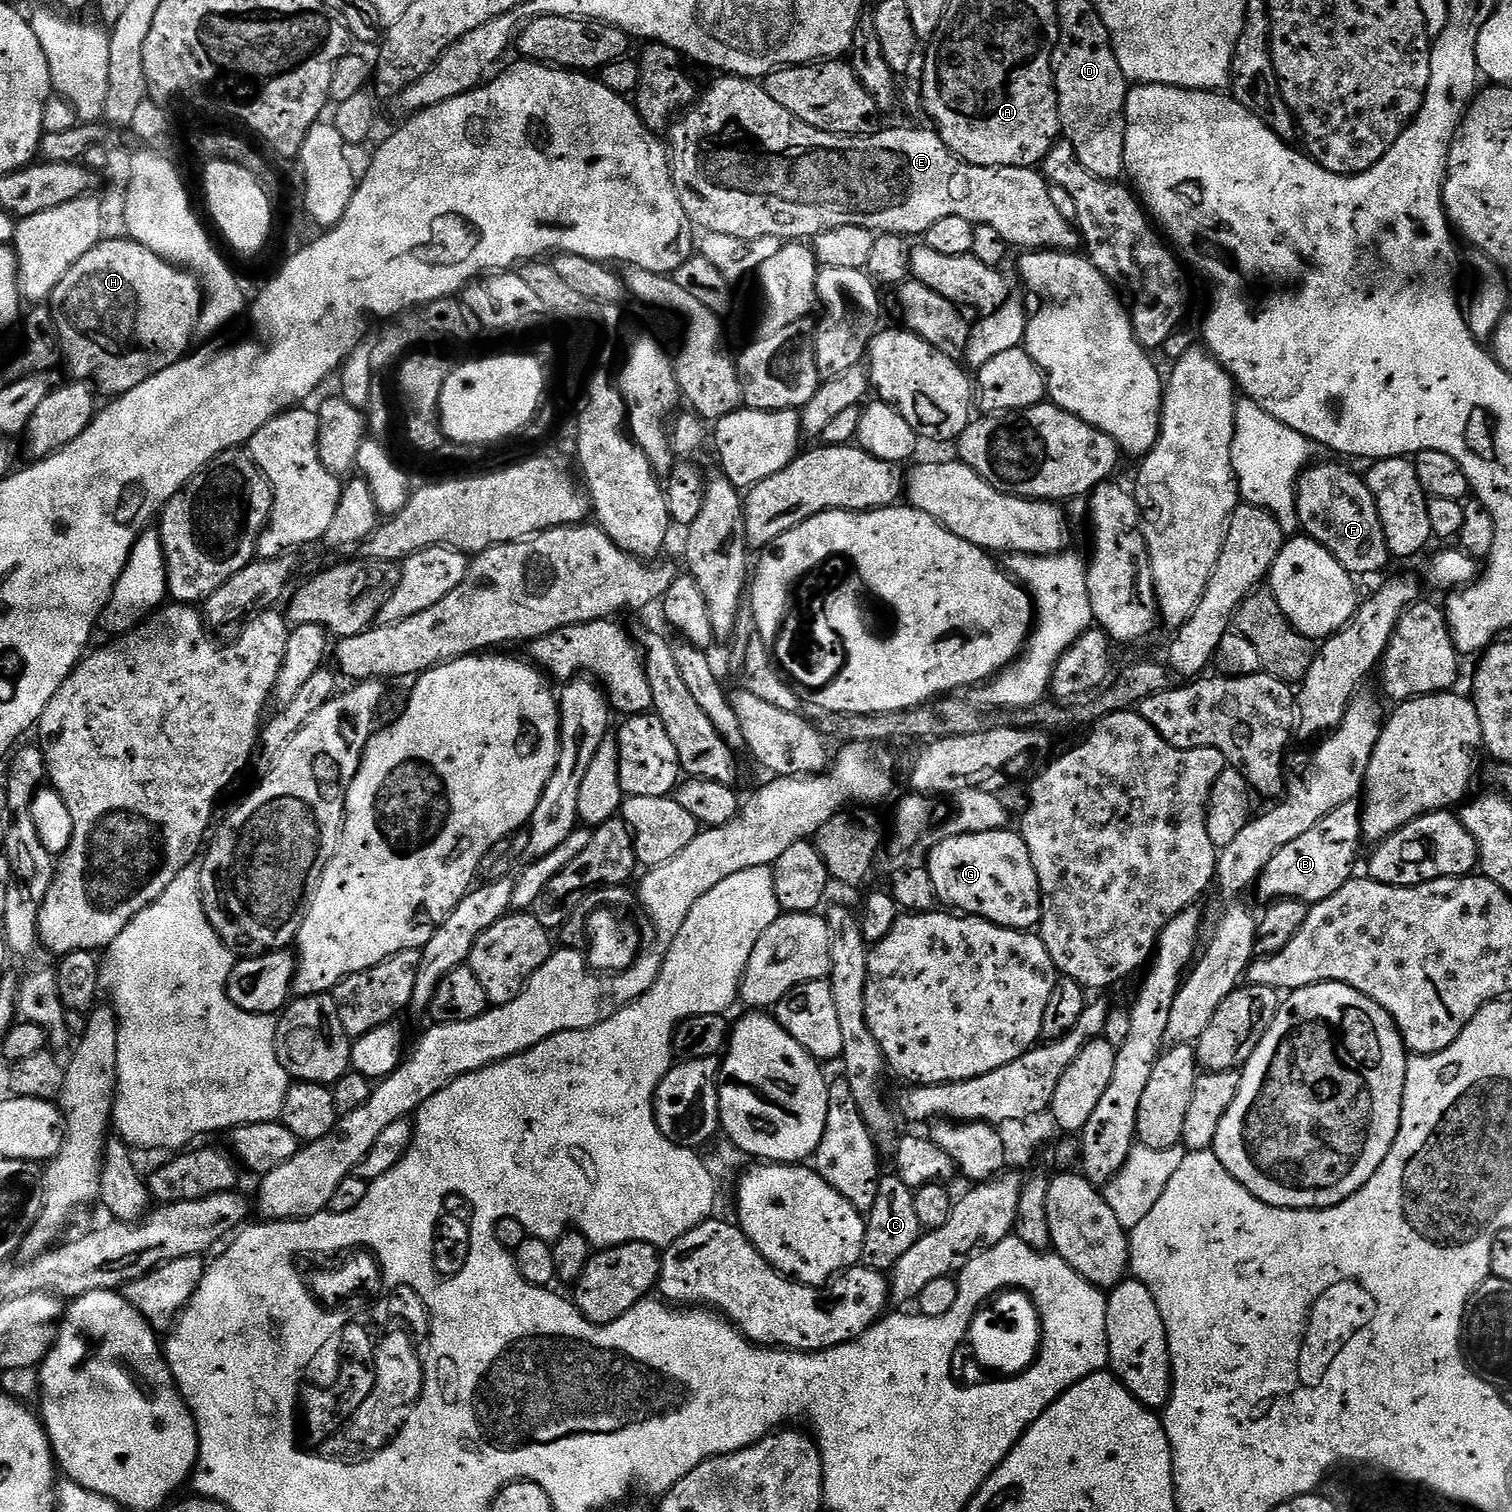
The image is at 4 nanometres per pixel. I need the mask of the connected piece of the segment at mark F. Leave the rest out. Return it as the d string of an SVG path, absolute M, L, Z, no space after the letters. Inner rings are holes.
M1313 462L1305 468L1296 482L1296 519L1303 535L1309 536L1314 542L1318 542L1353 577L1372 576L1375 572L1380 572L1390 561L1390 553L1386 546L1386 540L1382 534L1382 526L1378 518L1378 508L1374 502L1374 494L1370 494L1368 481L1363 475L1351 472L1344 464L1319 464Z

